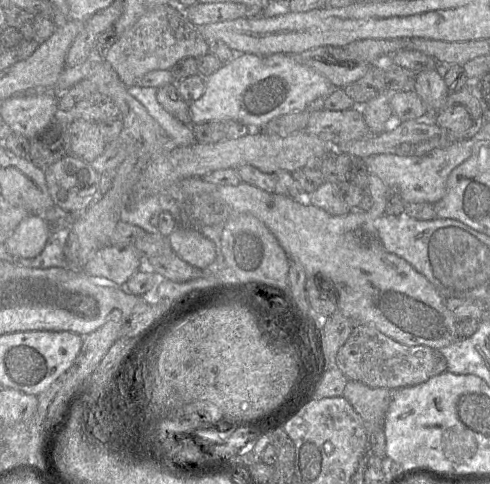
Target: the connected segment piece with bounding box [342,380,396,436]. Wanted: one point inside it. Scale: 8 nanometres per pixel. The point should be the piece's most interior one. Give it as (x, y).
(371, 404)

